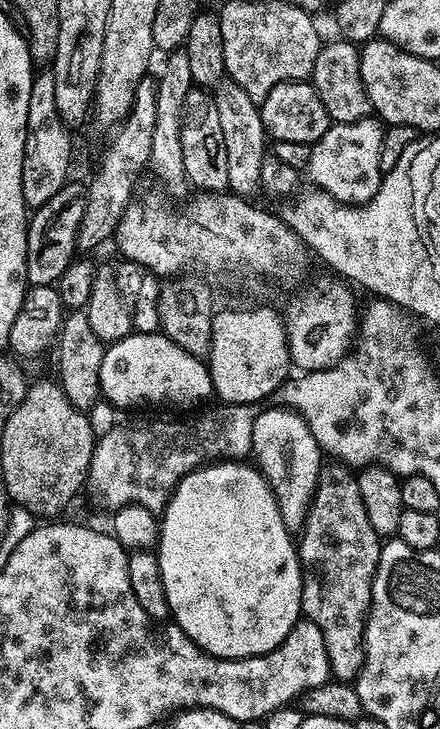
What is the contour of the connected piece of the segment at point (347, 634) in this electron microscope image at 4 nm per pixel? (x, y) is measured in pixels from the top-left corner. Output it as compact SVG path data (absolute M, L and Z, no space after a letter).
M339 462L328 463L317 475L316 489L298 536L302 574L300 610L322 630L331 675L352 682L364 665L364 621L372 601L372 579L382 538L370 526L370 518L366 518L366 506L362 506L353 469Z

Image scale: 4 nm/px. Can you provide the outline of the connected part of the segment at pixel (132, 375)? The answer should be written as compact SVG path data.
M133 332L122 340L113 341L103 354L99 386L101 397L118 410L144 406L192 408L213 395L207 363L186 354L161 332Z

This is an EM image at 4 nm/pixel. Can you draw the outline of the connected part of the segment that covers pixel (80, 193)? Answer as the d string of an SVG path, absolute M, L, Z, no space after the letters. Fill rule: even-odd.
M83 183L65 184L50 202L35 209L28 222L28 249L26 250L26 274L29 285L55 285L66 269L77 259L78 226L82 226L82 214L86 214L86 198L88 189Z

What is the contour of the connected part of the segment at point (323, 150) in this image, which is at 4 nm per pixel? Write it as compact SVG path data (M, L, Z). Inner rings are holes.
M375 119L359 120L353 124L332 124L322 138L311 145L306 165L306 176L321 192L333 196L347 206L370 202L380 188L382 173L379 166L380 147L385 129Z

